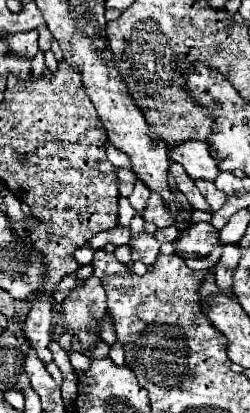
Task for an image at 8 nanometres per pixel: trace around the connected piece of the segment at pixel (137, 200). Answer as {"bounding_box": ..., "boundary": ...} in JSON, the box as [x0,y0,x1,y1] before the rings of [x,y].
{"bounding_box":[128,180,150,210],"boundary":[[[136,180],[136,186],[134,186],[134,192],[132,192],[132,196],[128,198],[130,200],[130,204],[134,206],[134,210],[144,210],[146,208],[146,200],[150,198],[150,190],[148,190],[148,186],[144,186],[144,182],[140,182],[140,180]]]}

